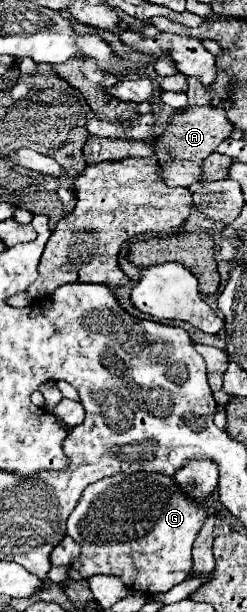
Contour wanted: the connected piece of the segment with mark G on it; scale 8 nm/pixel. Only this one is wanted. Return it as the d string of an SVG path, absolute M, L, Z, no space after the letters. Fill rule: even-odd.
M133 472L133 474L117 474L111 478L103 478L85 488L77 508L71 512L67 520L67 536L71 536L77 544L81 544L79 558L71 564L85 580L97 574L109 574L123 580L129 590L153 596L171 590L175 584L183 582L191 570L191 548L197 532L201 530L207 518L207 504L199 508L199 504L191 504L179 488L175 488L175 480L169 476Z

